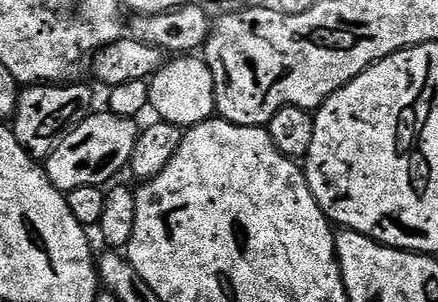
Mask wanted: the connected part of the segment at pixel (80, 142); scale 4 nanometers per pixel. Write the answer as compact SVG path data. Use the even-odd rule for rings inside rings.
M109 110L95 111L74 132L69 132L52 150L52 154L44 161L46 177L64 194L76 190L80 186L96 186L102 188L109 185L113 176L127 171L132 150L136 150L140 124L137 119L129 120L114 116Z

